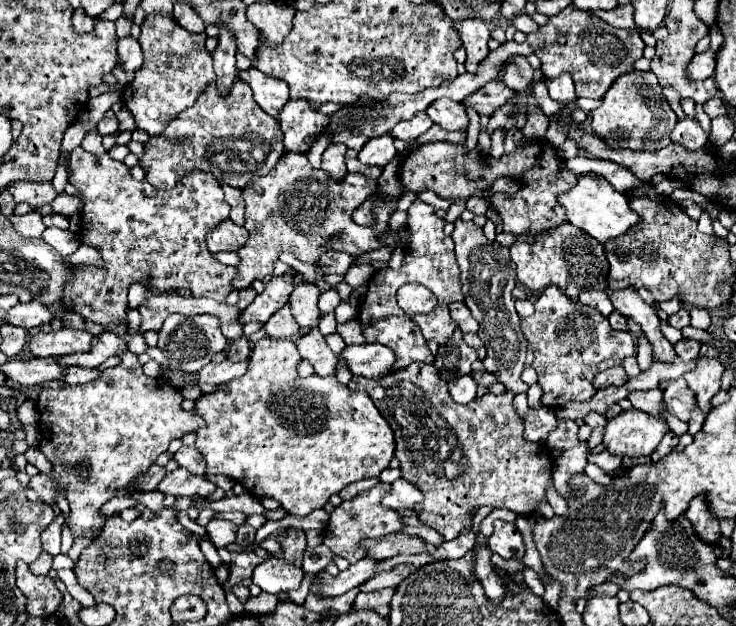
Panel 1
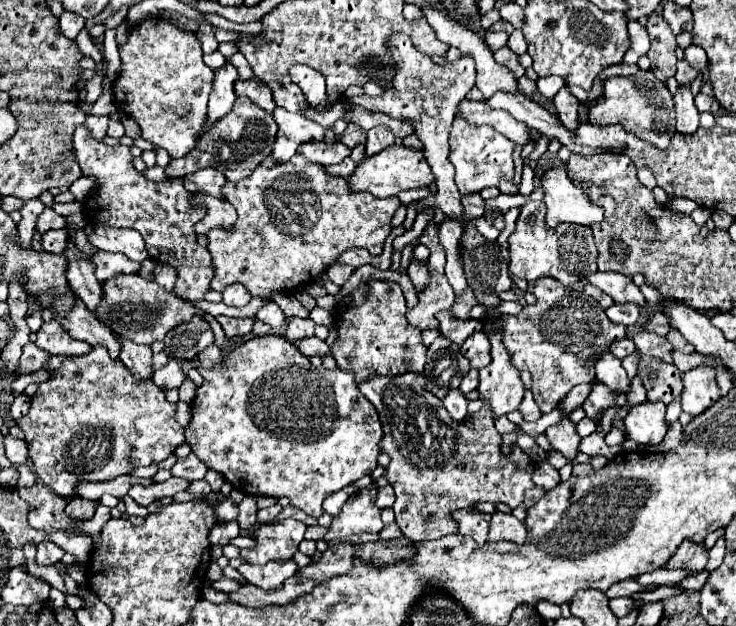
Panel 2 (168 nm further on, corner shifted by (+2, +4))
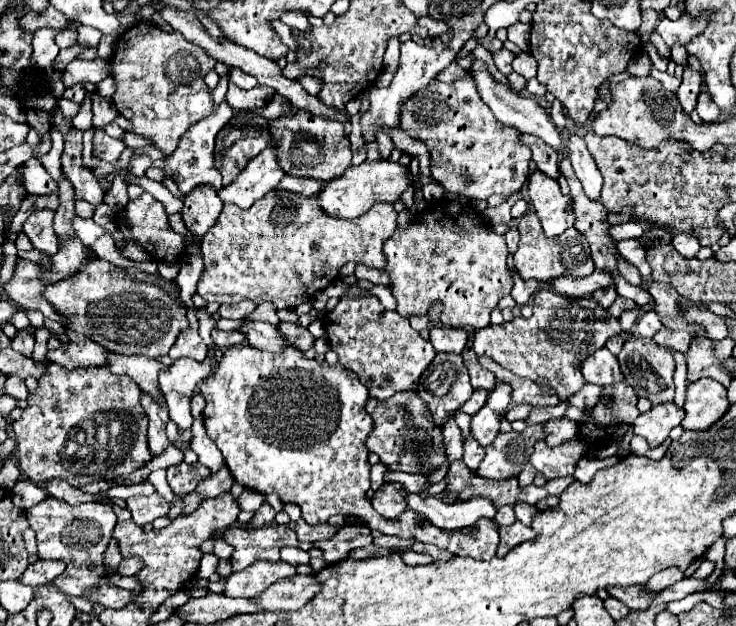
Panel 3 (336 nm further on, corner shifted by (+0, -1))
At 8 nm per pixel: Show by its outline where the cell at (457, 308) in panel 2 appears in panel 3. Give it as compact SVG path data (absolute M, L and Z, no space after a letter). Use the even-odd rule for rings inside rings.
M442 199L436 205L430 205L424 213L412 217L408 229L396 229L384 243L384 255L388 261L386 271L390 275L390 291L398 301L396 311L404 317L424 315L430 303L440 299L444 303L444 313L440 315L440 321L444 325L482 329L490 325L490 311L512 289L512 277L506 267L506 255L508 255L506 239L504 235L492 233L490 227L486 225L486 219L470 205L446 199Z

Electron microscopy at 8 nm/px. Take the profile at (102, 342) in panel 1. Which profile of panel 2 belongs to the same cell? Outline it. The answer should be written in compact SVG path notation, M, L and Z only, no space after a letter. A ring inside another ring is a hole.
M28 342L24 346L24 352L20 356L20 366L18 366L18 374L32 374L32 372L38 372L40 366L48 360L48 352L40 350L34 342Z

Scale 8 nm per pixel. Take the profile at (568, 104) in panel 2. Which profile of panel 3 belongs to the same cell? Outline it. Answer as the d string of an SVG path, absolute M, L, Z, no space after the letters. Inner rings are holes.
M572 133L568 143L566 143L566 151L568 151L568 159L572 161L572 167L576 171L576 177L582 181L584 191L588 193L590 199L600 199L600 189L602 189L602 175L590 155L590 151L586 149L586 143L580 135Z

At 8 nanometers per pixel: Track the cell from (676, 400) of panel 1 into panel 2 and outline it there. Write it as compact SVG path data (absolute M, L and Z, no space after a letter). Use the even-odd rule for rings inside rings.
M640 354L636 374L646 388L648 400L662 400L664 404L670 404L682 392L682 372L660 358Z

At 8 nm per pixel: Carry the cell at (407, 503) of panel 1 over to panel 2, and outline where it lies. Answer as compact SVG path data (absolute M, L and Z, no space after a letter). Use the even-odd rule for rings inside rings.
M388 484L388 486L384 486L384 488L380 488L380 490L378 490L376 506L378 506L378 508L390 508L390 506L394 504L394 500L396 500L394 490L392 490L392 486Z

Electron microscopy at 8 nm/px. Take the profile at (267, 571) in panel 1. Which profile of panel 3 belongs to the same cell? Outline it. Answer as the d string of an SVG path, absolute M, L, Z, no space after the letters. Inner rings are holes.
M286 561L276 563L254 563L252 567L232 573L226 581L224 595L228 597L258 597L266 591L274 581L282 577L296 575L296 567Z

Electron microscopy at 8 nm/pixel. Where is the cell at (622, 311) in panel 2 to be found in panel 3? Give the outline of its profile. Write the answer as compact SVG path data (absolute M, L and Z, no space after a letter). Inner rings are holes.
M618 297L618 299L612 303L612 307L608 309L608 313L610 313L612 317L620 317L620 313L622 313L622 311L628 311L628 309L634 309L634 307L636 307L636 303L634 303L632 299Z

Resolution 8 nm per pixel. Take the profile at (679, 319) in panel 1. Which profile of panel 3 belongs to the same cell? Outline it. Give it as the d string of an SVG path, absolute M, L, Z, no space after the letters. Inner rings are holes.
M644 311L638 321L632 327L632 335L636 339L652 339L658 331L662 329L662 321L660 317L654 315L654 311Z

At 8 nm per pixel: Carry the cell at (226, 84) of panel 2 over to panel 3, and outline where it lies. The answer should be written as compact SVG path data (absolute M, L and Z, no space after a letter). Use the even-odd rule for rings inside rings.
M222 101L214 113L198 123L194 123L180 139L180 145L178 149L166 159L166 165L164 165L164 175L172 175L180 193L186 197L190 195L198 185L212 185L216 191L222 189L222 175L214 169L214 139L216 139L216 133L234 117L234 109Z

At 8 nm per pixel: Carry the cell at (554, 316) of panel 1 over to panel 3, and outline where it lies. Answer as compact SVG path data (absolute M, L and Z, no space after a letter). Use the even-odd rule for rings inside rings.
M542 289L534 295L534 315L530 319L516 317L510 323L488 325L476 331L472 349L476 355L486 355L516 375L532 379L542 389L554 389L558 401L568 401L570 395L586 385L580 371L582 361L618 333L618 319L612 319L596 301L572 299L552 289Z

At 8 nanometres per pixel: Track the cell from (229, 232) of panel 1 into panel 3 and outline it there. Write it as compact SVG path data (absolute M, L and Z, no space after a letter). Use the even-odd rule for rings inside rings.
M196 187L192 195L184 197L184 207L182 207L182 219L186 223L186 229L194 237L202 237L218 219L222 211L222 201L216 195L214 187Z

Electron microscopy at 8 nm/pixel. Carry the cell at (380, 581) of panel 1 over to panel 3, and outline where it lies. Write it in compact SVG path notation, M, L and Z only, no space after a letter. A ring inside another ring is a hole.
M506 505L497 510L494 520L499 526L509 526L512 525L517 519L513 508Z

